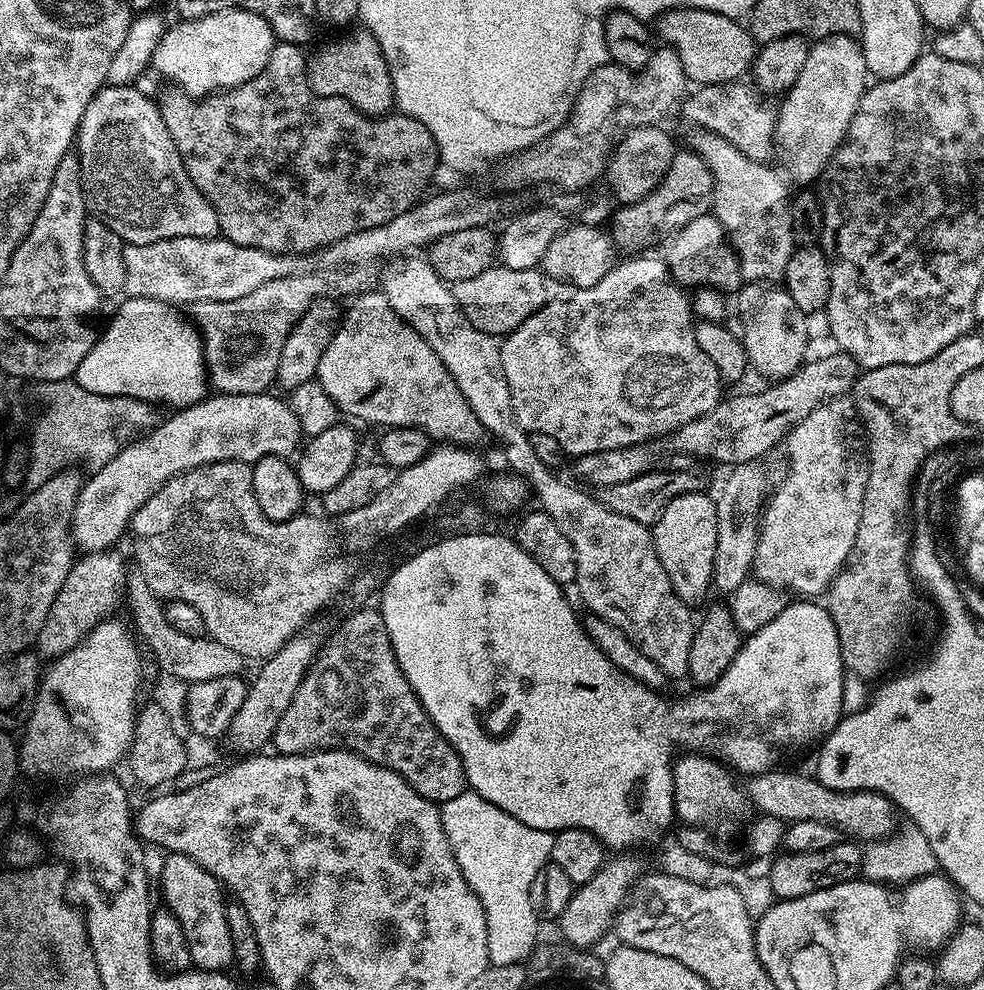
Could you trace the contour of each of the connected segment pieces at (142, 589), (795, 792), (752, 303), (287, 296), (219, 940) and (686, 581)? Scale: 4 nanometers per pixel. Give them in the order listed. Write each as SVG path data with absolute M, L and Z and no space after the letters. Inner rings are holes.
M138 568L131 569L125 575L124 594L134 618L133 627L136 626L135 631L139 639L152 652L161 673L176 676L189 684L206 681L207 678L237 676L242 672L243 666L246 666L244 656L228 646L223 646L212 637L190 636L174 629L166 619L163 601L150 590L145 576Z
M775 768L769 772L753 773L747 779L747 784L744 784L744 790L753 807L759 809L759 813L777 817L785 822L823 821L864 842L880 840L895 833L898 826L897 813L895 805L888 797L876 792L866 792L864 789L857 792L832 791L822 786L815 777L808 776Z
M745 283L740 291L735 293L734 312L740 315L740 324L744 327L742 341L749 365L753 369L756 367L768 379L765 381L775 382L793 376L800 369L800 365L805 363L810 347L806 332L806 313L794 306L794 298L790 298L788 291L779 283Z
M337 266L334 268L317 267L305 270L296 276L274 278L274 282L266 282L266 286L258 286L258 290L245 294L243 298L234 298L230 302L198 302L191 305L190 316L194 321L201 340L204 341L204 366L211 387L225 396L241 396L242 394L258 394L268 392L276 384L278 358L282 358L282 346L286 346L286 338L290 338L290 330L310 310L316 300L355 297L369 287L368 272L364 266Z
M172 854L167 858L169 860L160 872L160 888L164 891L165 900L163 903L184 927L193 965L205 972L224 972L228 967L231 969L234 964L234 946L230 938L230 926L226 926L226 896L220 881L188 856Z
M701 490L675 496L651 529L652 541L656 543L658 558L670 578L670 586L674 586L674 594L689 606L702 603L713 587L718 515L715 513L715 499L711 495L708 497L706 492Z

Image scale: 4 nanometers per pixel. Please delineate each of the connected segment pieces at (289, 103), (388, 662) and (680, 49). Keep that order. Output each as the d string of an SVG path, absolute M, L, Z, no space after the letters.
M280 42L273 47L272 57L265 68L236 88L220 90L213 95L197 98L189 96L179 86L168 86L168 89L158 96L162 122L166 122L166 130L170 130L170 138L174 138L174 146L180 151L184 168L190 174L194 186L215 210L220 227L219 235L238 246L250 246L283 256L319 253L321 248L329 248L342 238L350 238L350 234L382 226L382 222L390 222L390 218L398 218L398 214L413 208L425 195L424 187L431 182L432 175L436 172L436 164L441 163L440 152L436 148L434 138L430 130L422 126L422 122L403 114L368 116L340 97L320 97L307 82L305 61L306 52L301 45Z
M368 606L357 607L360 608L357 612L350 613L349 616L341 622L340 629L338 629L329 640L326 640L326 643L321 647L319 655L312 663L312 667L309 669L308 673L305 674L305 677L302 678L301 685L298 686L297 693L294 694L289 709L282 714L276 732L272 736L271 743L273 745L276 744L275 751L281 756L297 756L298 754L306 754L307 752L330 750L331 748L342 748L346 752L356 752L362 758L366 758L378 766L394 770L422 798L433 801L437 805L445 804L450 798L458 798L458 794L462 794L466 791L464 763L460 761L460 755L454 750L452 743L442 735L438 730L438 726L434 726L434 722L426 714L422 702L414 694L414 690L410 686L406 674L402 674L400 663L394 654L394 646L390 642L390 634L386 630L386 622L382 618L382 614L375 607L364 607Z
M669 8L655 19L655 33L679 55L689 83L704 87L728 84L749 75L758 45L751 31L739 19L701 8Z

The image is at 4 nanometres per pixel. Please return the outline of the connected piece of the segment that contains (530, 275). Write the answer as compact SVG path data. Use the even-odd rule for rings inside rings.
M489 266L484 273L477 274L474 278L453 283L451 291L466 318L478 330L495 338L503 338L548 303L548 286L549 281L539 267L510 270L503 266Z

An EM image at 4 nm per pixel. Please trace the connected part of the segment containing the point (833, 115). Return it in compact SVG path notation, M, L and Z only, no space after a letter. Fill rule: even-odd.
M828 36L809 47L802 74L798 74L794 86L784 94L776 113L775 151L778 158L780 154L792 184L808 186L811 180L813 183L823 176L825 166L846 138L858 102L862 102L869 84L864 49L857 37Z

